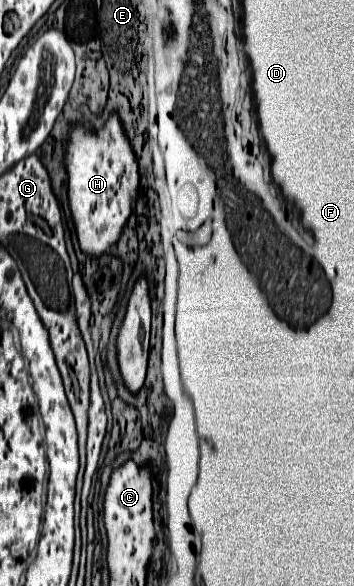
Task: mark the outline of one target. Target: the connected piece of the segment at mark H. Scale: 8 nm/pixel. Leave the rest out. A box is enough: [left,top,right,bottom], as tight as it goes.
[65,113,139,255]

